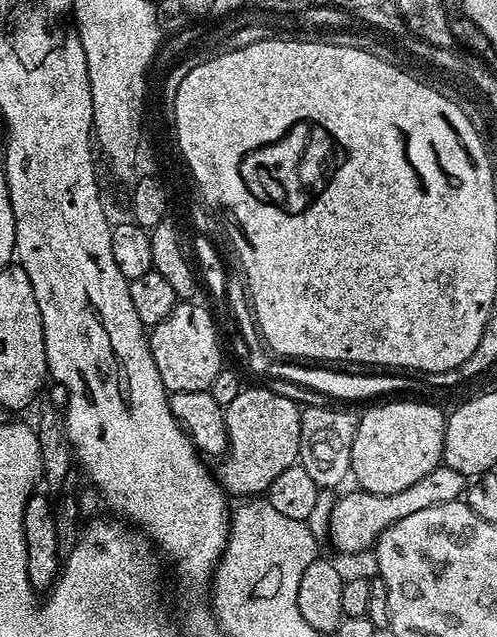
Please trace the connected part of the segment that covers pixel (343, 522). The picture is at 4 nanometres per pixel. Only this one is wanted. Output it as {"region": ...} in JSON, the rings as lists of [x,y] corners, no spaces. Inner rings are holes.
{"region":[[[439,464],[429,475],[417,479],[405,491],[397,491],[397,495],[373,495],[362,491],[347,493],[338,498],[332,511],[329,541],[332,541],[343,553],[363,553],[372,548],[380,535],[397,519],[406,519],[416,511],[425,511],[425,507],[437,507],[441,503],[460,500],[466,492],[467,478],[463,473]]]}

